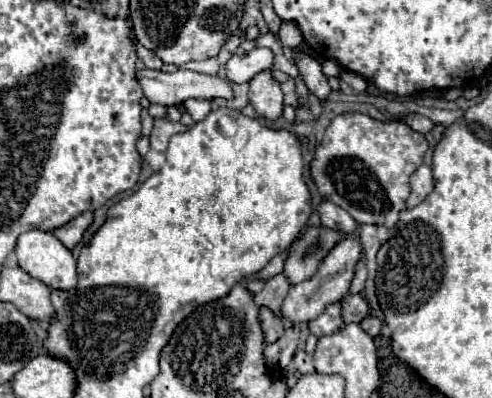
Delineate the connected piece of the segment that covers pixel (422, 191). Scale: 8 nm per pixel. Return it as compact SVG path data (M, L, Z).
M420 165L410 177L410 187L412 187L412 191L408 197L408 207L412 209L412 207L420 205L428 197L428 193L434 189L432 169L428 165Z

